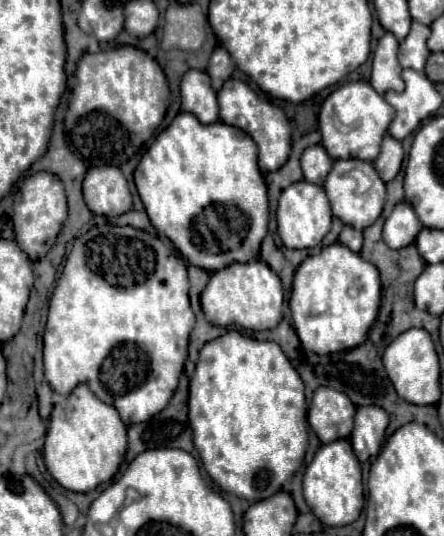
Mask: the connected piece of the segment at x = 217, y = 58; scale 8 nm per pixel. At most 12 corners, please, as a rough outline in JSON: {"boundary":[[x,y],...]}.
{"boundary":[[217,47],[207,73],[215,91],[231,77],[231,55]]}

